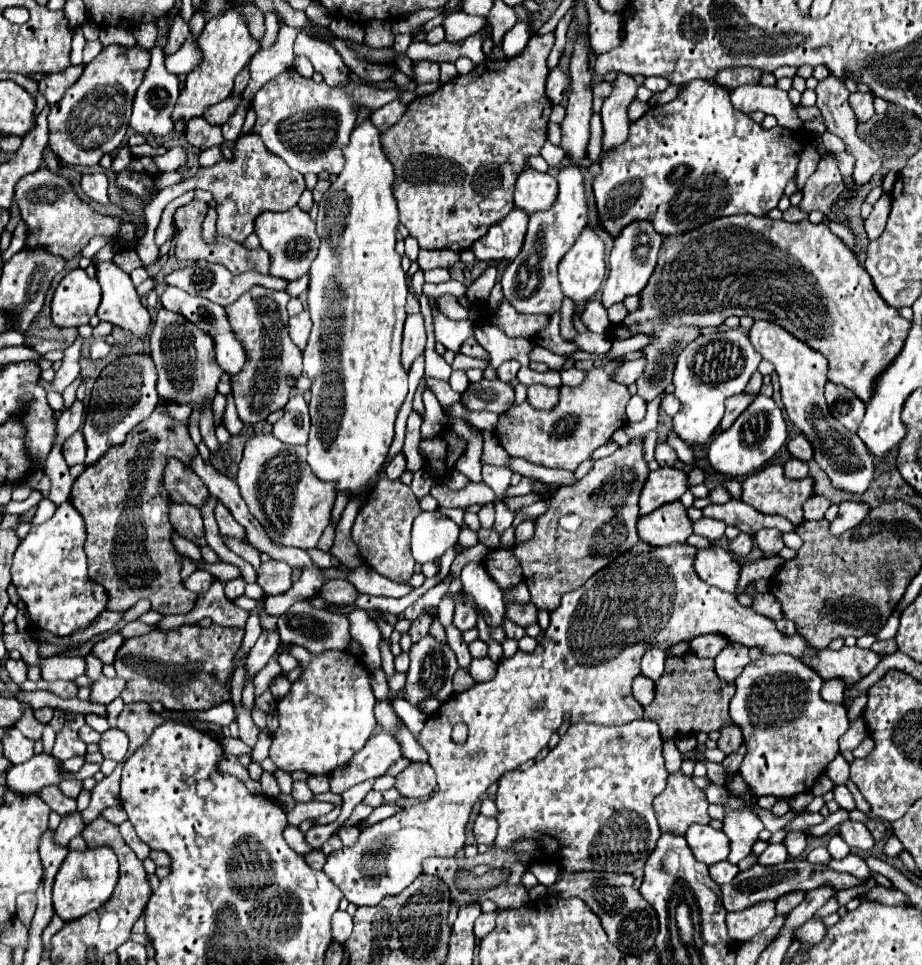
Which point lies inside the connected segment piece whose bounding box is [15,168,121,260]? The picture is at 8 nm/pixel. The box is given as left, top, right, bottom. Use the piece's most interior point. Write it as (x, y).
(58, 220)

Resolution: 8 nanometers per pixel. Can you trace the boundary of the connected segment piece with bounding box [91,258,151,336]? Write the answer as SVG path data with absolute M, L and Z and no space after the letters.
M91 260L97 268L97 282L103 290L97 316L105 322L121 326L135 336L143 336L149 330L151 318L147 308L141 306L139 294L131 282L131 276L123 272L113 260Z

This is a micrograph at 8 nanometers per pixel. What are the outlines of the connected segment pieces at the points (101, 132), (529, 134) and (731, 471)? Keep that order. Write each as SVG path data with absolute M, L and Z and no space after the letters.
M107 46L95 56L81 78L67 88L63 98L51 106L49 120L49 146L51 150L71 166L95 166L105 154L113 154L125 138L131 116L131 100L143 80L143 68L147 68L147 52L141 46L121 48Z
M545 34L545 36L531 36L529 44L525 46L525 50L515 56L515 58L505 58L505 60L485 60L481 64L475 66L473 72L469 72L467 76L457 76L455 80L443 84L437 92L427 94L427 96L417 96L405 116L383 134L383 150L387 152L389 162L395 168L395 184L393 184L393 196L399 208L399 222L409 230L411 236L415 236L419 240L419 246L425 250L453 250L453 252L463 252L469 250L473 242L477 242L495 222L499 222L501 218L505 218L513 208L513 188L515 188L515 180L517 176L527 168L529 158L537 156L543 148L543 144L547 142L547 122L549 122L549 114L551 114L551 102L545 94L545 80L549 74L547 68L547 58L549 52L555 44L555 34Z
M759 394L729 430L713 438L707 460L713 470L717 470L727 478L743 478L763 468L775 456L775 452L783 448L785 440L787 440L787 422L783 418L783 412L771 398Z

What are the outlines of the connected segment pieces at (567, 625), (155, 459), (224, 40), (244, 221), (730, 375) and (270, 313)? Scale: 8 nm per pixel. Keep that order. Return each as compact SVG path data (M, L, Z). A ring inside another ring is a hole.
M639 540L637 544L635 544L635 548L629 548L623 556L619 556L619 558L615 558L609 566L605 566L603 570L599 570L597 574L593 574L581 588L577 588L577 590L573 590L573 592L567 592L567 594L563 594L563 598L561 598L561 606L557 608L557 610L553 610L551 612L551 626L547 628L547 632L545 632L545 638L539 642L539 646L535 648L535 652L533 654L525 654L525 652L517 652L513 658L503 658L501 662L499 662L499 666L497 666L497 674L495 674L495 678L493 680L489 680L487 684L475 684L471 690L467 690L467 692L461 692L461 694L455 694L455 696L451 696L435 714L431 714L429 716L429 720L425 722L425 726L423 726L423 730L419 732L419 736L417 736L417 742L427 750L427 754L429 754L429 764L433 766L433 770L435 770L435 774L437 774L437 784L439 784L439 792L435 794L435 796L431 796L431 798L419 798L419 800L413 800L413 804L411 806L405 806L405 808L401 808L397 814L393 814L391 818L385 818L385 820L381 820L381 822L377 822L377 824L373 824L373 826L369 826L369 828L365 828L363 832L361 832L361 836L359 836L359 842L355 842L353 846L349 846L349 848L341 848L341 850L337 850L337 852L333 852L333 854L329 854L329 858L327 858L327 864L325 864L325 868L323 868L323 872L333 880L333 884L343 892L343 896L351 902L351 904L355 904L355 906L377 906L385 896L395 896L395 894L399 894L399 892L403 892L409 884L413 884L413 880L417 878L417 876L421 876L423 874L423 868L421 868L421 862L425 860L425 858L429 858L429 856L441 856L441 858L453 858L463 846L465 846L465 826L467 826L467 822L469 822L469 816L471 816L471 810L473 810L473 804L477 802L477 800L481 800L481 796L485 794L485 790L493 784L493 782L497 782L499 778L501 778L501 774L505 772L505 770L513 770L513 768L517 768L517 766L521 766L521 764L525 764L527 760L533 760L545 746L547 746L547 742L549 742L549 738L551 738L551 734L555 734L559 728L561 728L561 724L563 724L563 718L565 718L565 714L569 714L569 724L577 724L577 722L593 722L593 724L607 724L607 726L615 726L615 724L629 724L629 722L633 722L633 720L639 720L641 718L641 714L643 714L643 706L633 698L633 692L631 692L631 684L633 684L633 680L639 676L639 658L633 658L633 656L637 656L635 652L633 652L633 648L631 646L637 646L637 644L641 644L641 646L657 646L657 648L671 648L671 646L675 646L675 644L679 644L679 642L689 642L689 640L693 640L695 636L701 636L701 634L721 634L723 638L727 638L729 642L737 642L737 644L743 644L743 646L747 646L747 648L761 648L761 652L763 654L769 654L769 656L777 656L777 654L789 654L789 656L795 656L795 658L799 658L799 660L803 660L811 670L815 670L821 678L823 678L823 682L827 682L827 680L833 680L833 678L837 678L837 680L843 680L843 684L845 684L845 690L847 688L851 688L851 686L855 686L861 678L865 678L877 664L879 664L879 660L881 660L881 656L879 654L875 654L875 652L871 652L871 650L863 650L863 648L857 648L857 646L843 646L841 650L831 650L831 648L815 648L815 646L811 646L799 632L795 632L793 636L785 636L785 634L781 634L777 628L775 628L775 622L773 620L769 620L769 618L765 618L765 616L761 616L761 614L757 614L757 612L753 612L753 608L747 608L747 606L741 606L739 602L737 602L737 596L735 594L727 594L727 592L721 592L719 588L713 588L713 586L707 586L703 580L699 580L699 576L695 574L695 570L693 570L693 564L691 564L691 560L693 560L693 556L695 556L695 552L697 552L697 548L695 546L691 546L691 544L687 544L687 542L683 542L683 544L671 544L671 546L651 546L651 544L647 544L647 542L643 542L643 540ZM809 650L815 650L815 654L807 654ZM457 722L465 722L467 726L469 726L469 738L467 738L467 742L465 744L457 744L457 742L453 742L451 740L451 730L453 730L453 726L457 724Z
M159 404L157 410L139 422L125 438L123 444L111 446L95 464L87 466L85 472L75 480L71 490L71 504L83 516L87 526L87 540L85 540L85 554L89 558L89 576L99 582L109 594L107 610L125 612L133 608L141 598L151 598L155 608L161 608L161 614L187 614L195 608L197 594L185 590L179 578L181 572L181 556L171 542L173 526L169 522L169 492L163 486L163 470L169 458L181 460L187 468L191 468L193 458L197 456L197 446L191 442L187 424L171 420L163 414L161 408L167 404Z
M231 8L229 12L209 20L197 40L199 50L203 54L201 64L187 74L185 80L185 88L179 94L179 100L175 104L175 110L171 114L171 120L183 120L185 128L183 132L187 132L187 122L191 118L199 118L205 114L205 110L213 104L219 104L221 100L225 100L231 90L233 90L233 80L235 76L241 72L241 68L249 62L249 58L259 50L259 42L255 38L251 38L249 28L245 26L243 14L237 8Z
M253 130L247 134L241 134L237 138L231 160L223 158L219 164L215 164L211 168L199 168L191 178L185 178L180 183L161 190L153 202L144 208L140 206L137 198L131 194L121 193L116 188L117 175L113 173L113 177L110 177L111 180L109 180L109 183L115 183L115 186L108 188L109 200L120 200L115 205L123 208L123 213L128 215L127 219L137 229L146 225L146 216L148 215L159 215L159 219L161 219L163 210L168 203L197 186L201 190L213 192L213 198L217 202L217 232L235 242L243 242L253 232L255 216L259 216L267 210L285 212L285 210L293 208L305 190L305 176L291 170L279 156L269 152L265 148L263 140Z
M721 330L717 334L703 334L691 342L677 360L675 366L675 396L681 400L681 410L673 416L673 432L687 446L703 446L711 440L725 412L725 398L743 392L751 374L757 370L761 354L753 348L749 336L735 330Z
M253 288L243 294L235 304L227 306L227 320L233 334L243 344L247 362L243 370L231 378L231 394L239 418L245 424L265 422L275 410L281 410L291 394L287 378L301 376L301 350L291 342L287 334L287 306L289 296L285 292L273 292L267 288Z

